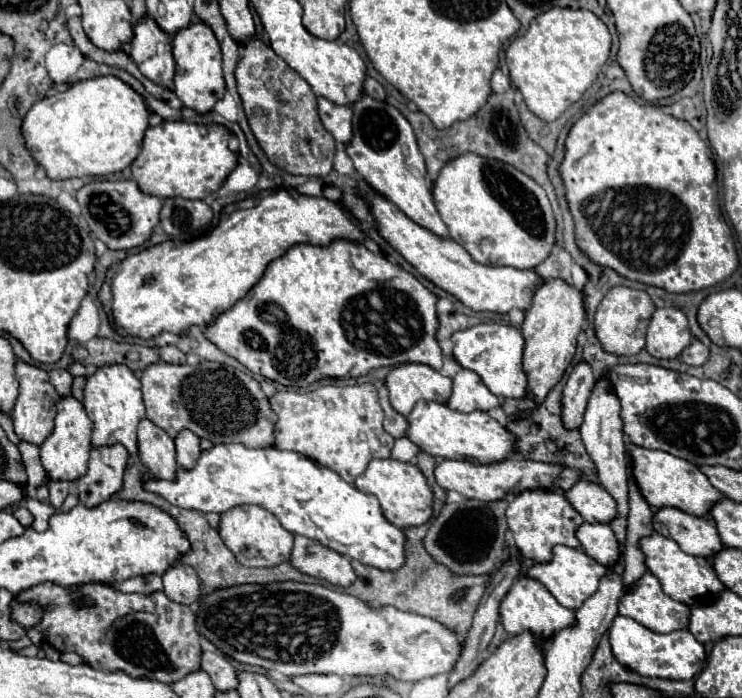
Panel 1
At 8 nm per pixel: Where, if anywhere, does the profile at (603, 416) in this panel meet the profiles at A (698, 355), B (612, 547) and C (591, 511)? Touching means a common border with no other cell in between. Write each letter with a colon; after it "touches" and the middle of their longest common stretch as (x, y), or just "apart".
A: apart
B: touches (615, 535)
C: touches (609, 495)

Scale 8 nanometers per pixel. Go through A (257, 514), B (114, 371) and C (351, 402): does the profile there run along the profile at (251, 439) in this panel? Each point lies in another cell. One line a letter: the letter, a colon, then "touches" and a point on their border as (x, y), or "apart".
A: apart
B: touches (141, 395)
C: touches (275, 420)

